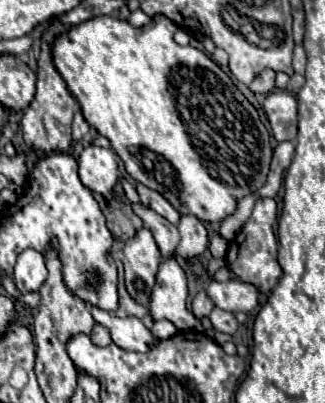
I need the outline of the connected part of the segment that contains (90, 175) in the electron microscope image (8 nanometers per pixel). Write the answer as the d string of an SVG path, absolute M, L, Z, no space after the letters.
M91 145L79 155L79 179L93 193L107 195L119 179L117 155L111 149Z

